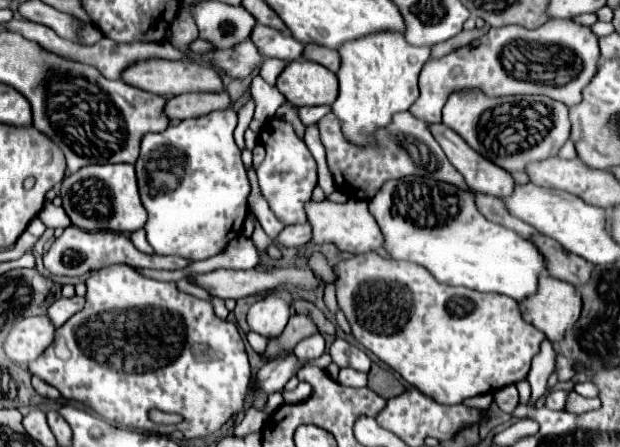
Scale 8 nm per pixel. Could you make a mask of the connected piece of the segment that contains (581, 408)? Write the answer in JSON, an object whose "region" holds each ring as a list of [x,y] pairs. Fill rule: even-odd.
{"region":[[[571,391],[571,397],[567,399],[567,411],[577,411],[577,413],[585,413],[585,411],[591,411],[591,409],[599,409],[601,407],[601,401],[599,399],[587,399],[587,397],[581,397],[577,395],[575,391]]]}

